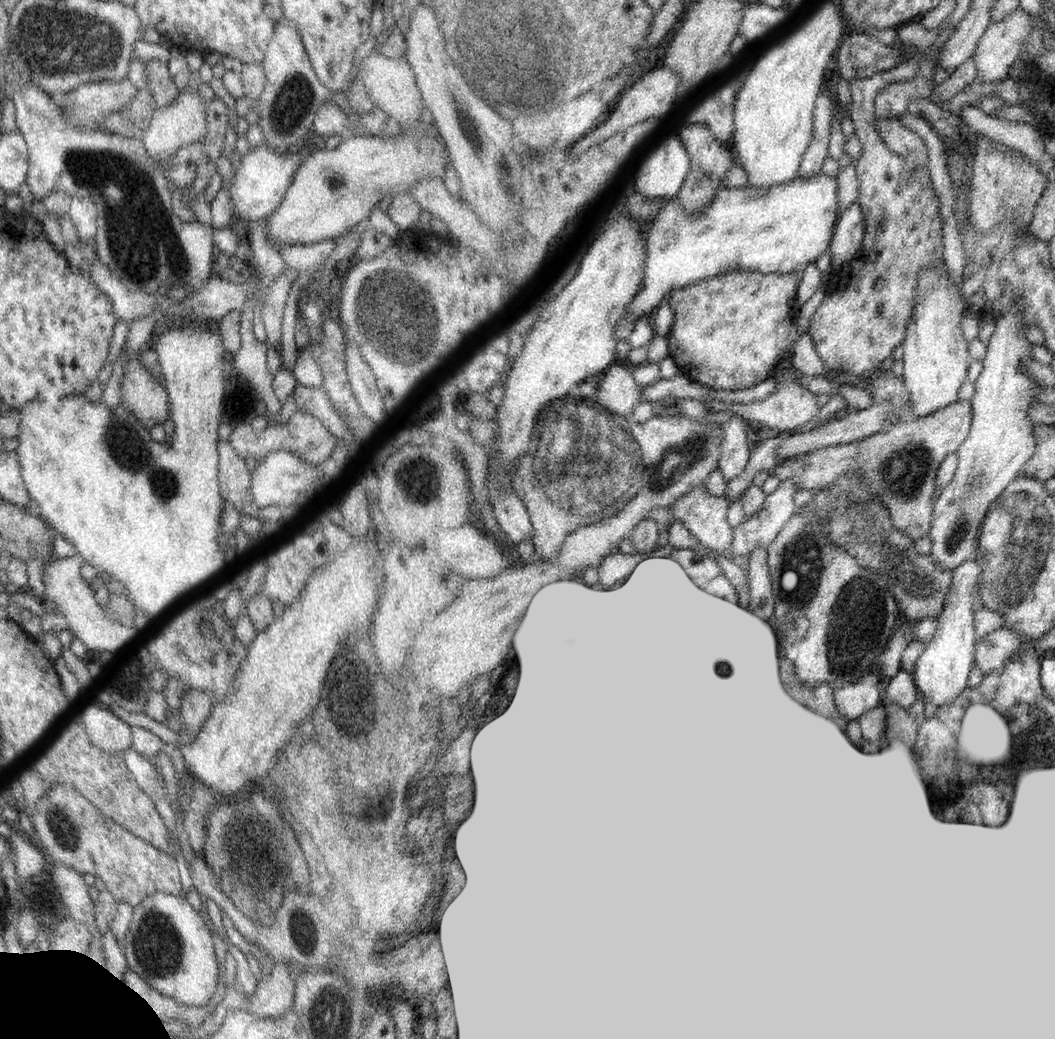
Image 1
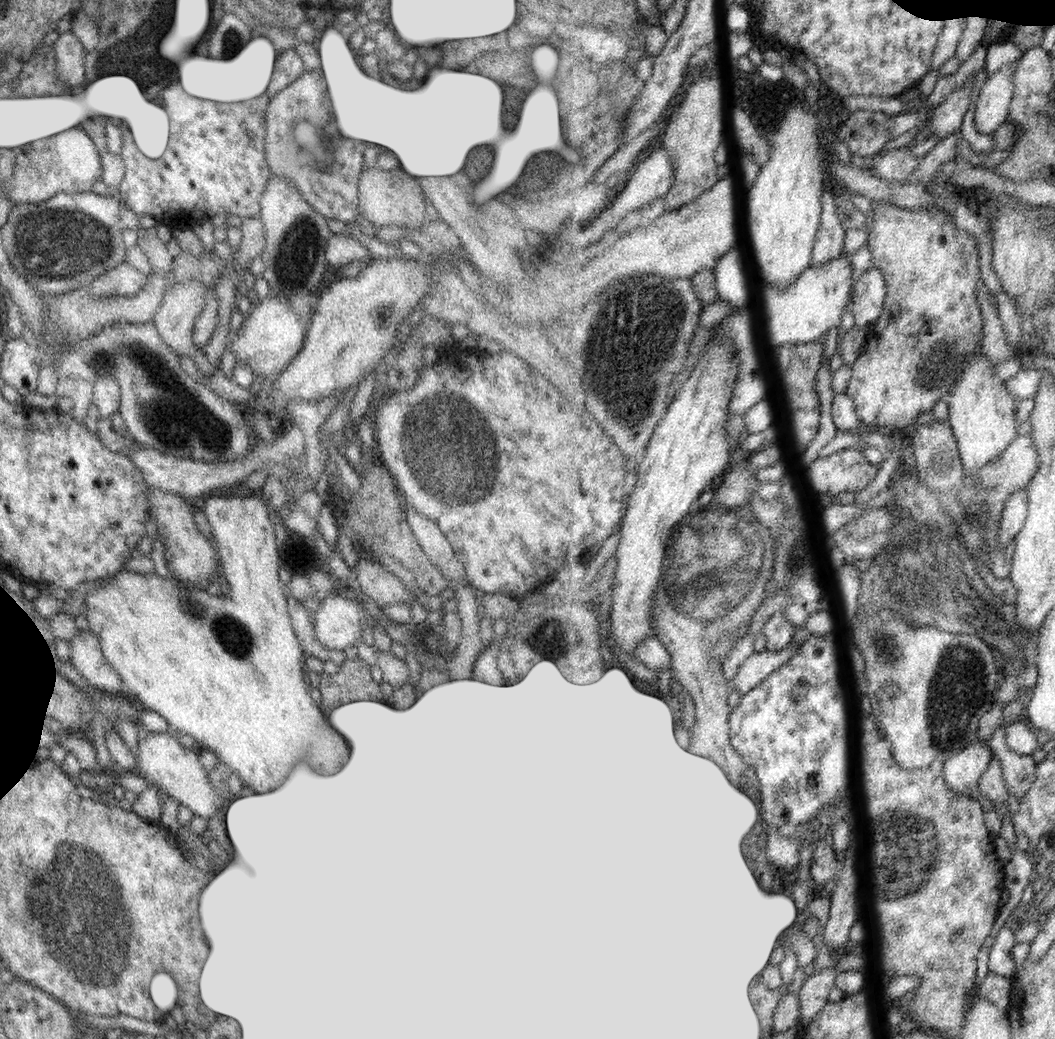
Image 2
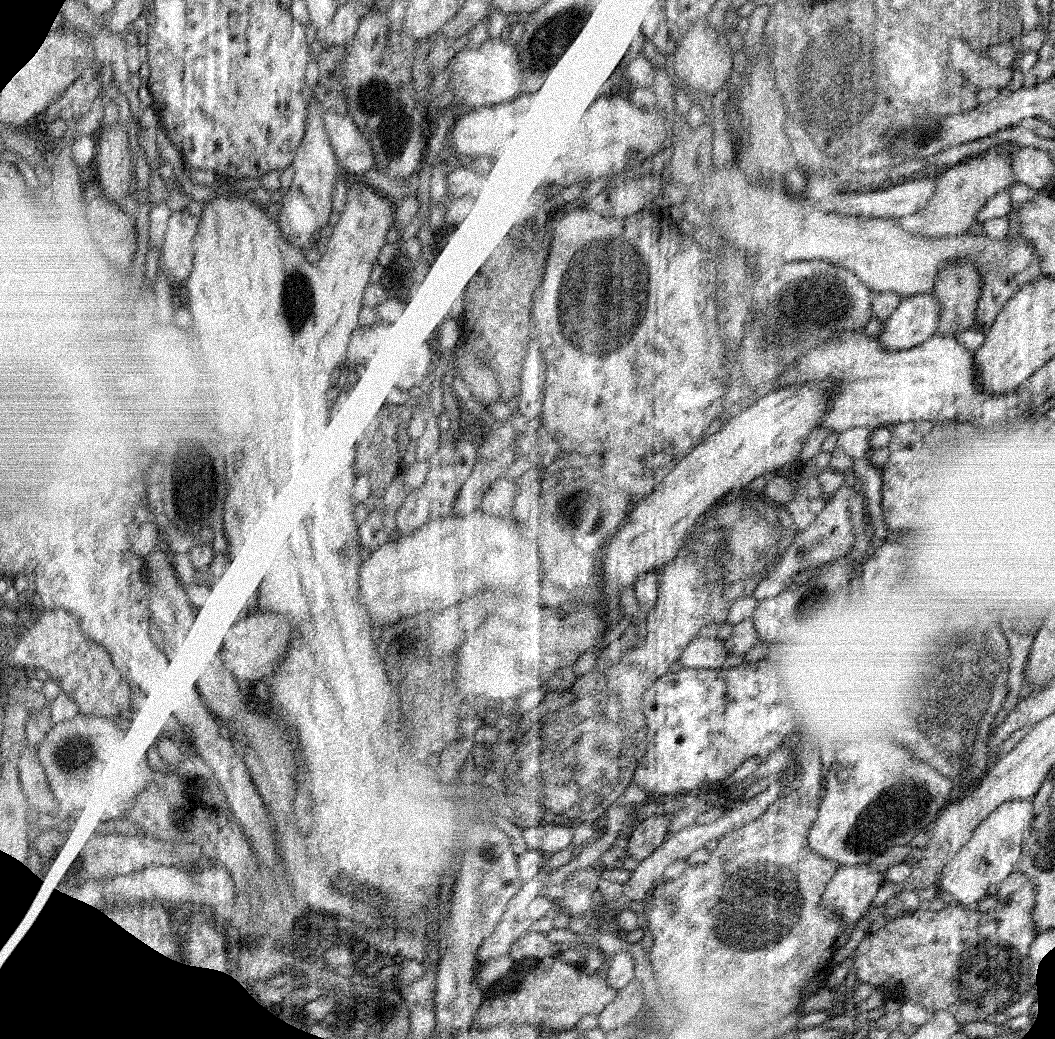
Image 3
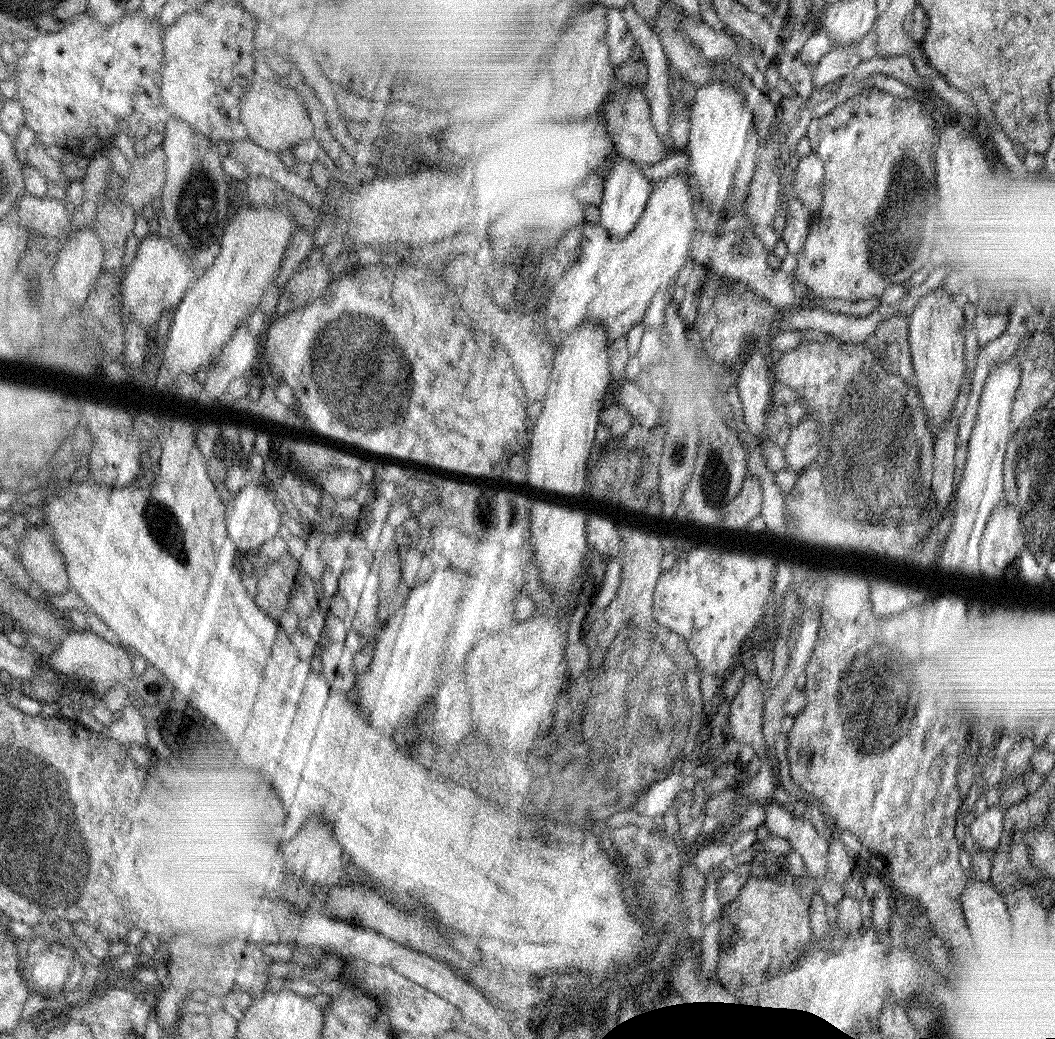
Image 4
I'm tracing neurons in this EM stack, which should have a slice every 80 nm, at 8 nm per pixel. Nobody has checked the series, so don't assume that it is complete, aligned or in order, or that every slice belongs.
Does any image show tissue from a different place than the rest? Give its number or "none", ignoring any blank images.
none

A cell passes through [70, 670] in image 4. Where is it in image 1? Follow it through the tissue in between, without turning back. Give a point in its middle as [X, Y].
[64, 588]

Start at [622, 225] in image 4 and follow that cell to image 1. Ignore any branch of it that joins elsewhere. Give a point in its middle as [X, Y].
[664, 166]

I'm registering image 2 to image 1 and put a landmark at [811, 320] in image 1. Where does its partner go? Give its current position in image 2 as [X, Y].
[848, 385]

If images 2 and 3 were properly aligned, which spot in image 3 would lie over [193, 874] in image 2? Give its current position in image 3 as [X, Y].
[128, 473]

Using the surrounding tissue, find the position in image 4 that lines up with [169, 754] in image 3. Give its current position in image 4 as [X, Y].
[328, 979]

